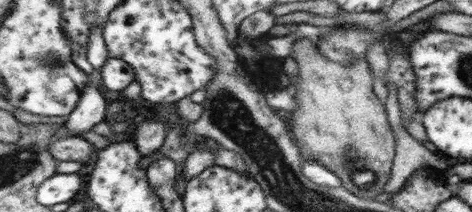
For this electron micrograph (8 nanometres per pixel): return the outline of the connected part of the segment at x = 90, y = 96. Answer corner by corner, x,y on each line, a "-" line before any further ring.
88,84
80,92
80,101
72,113
65,117
64,126
74,136
81,136
83,132
93,130
94,125
105,121
106,99
98,88

